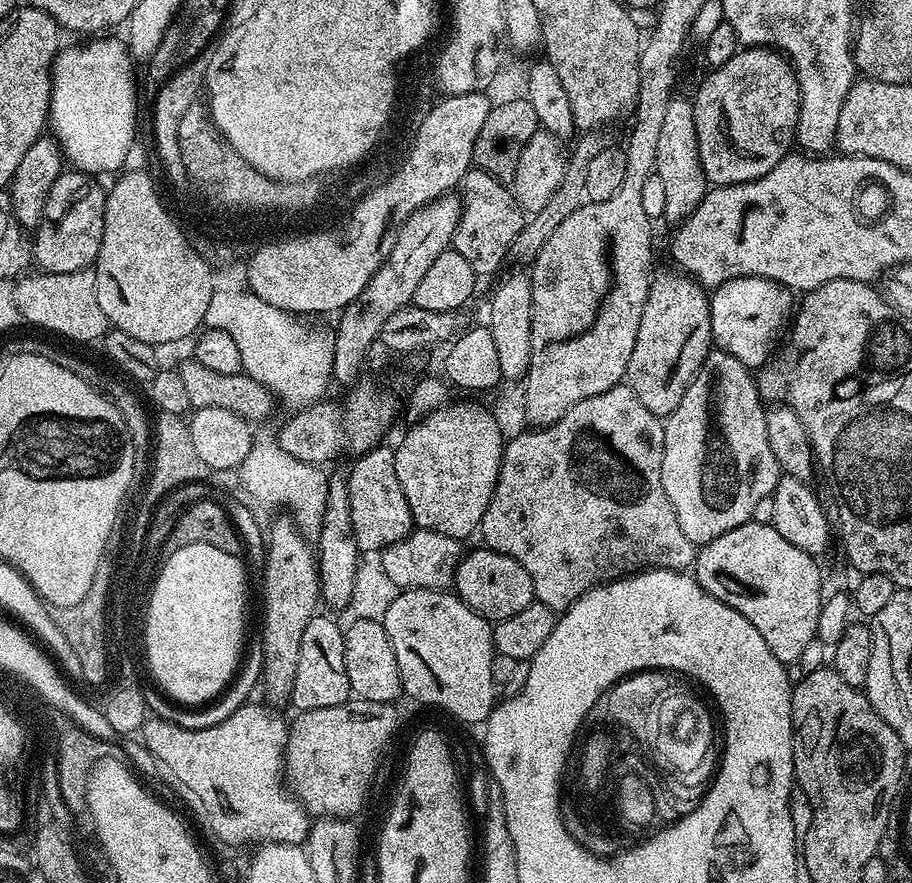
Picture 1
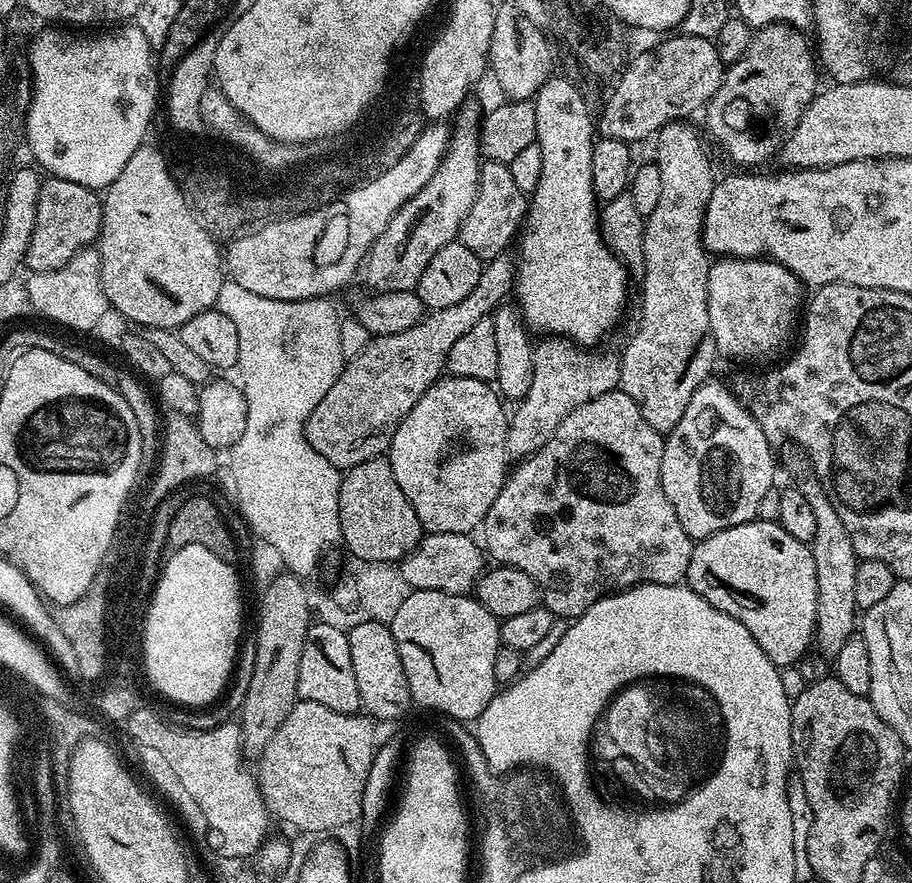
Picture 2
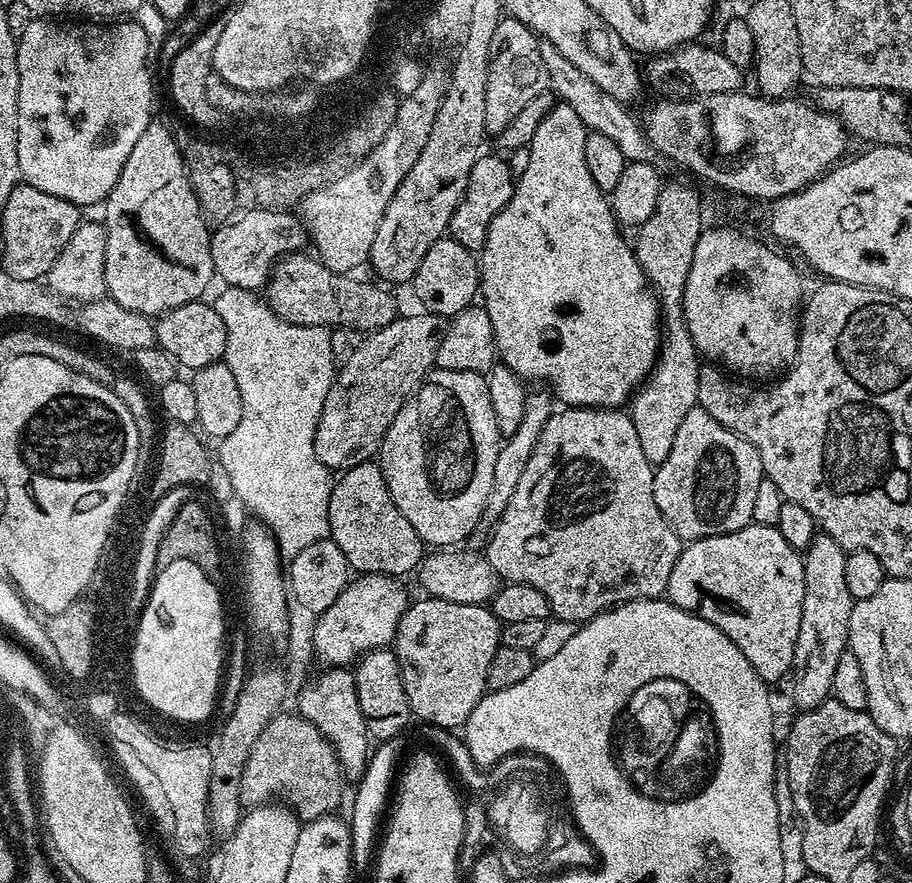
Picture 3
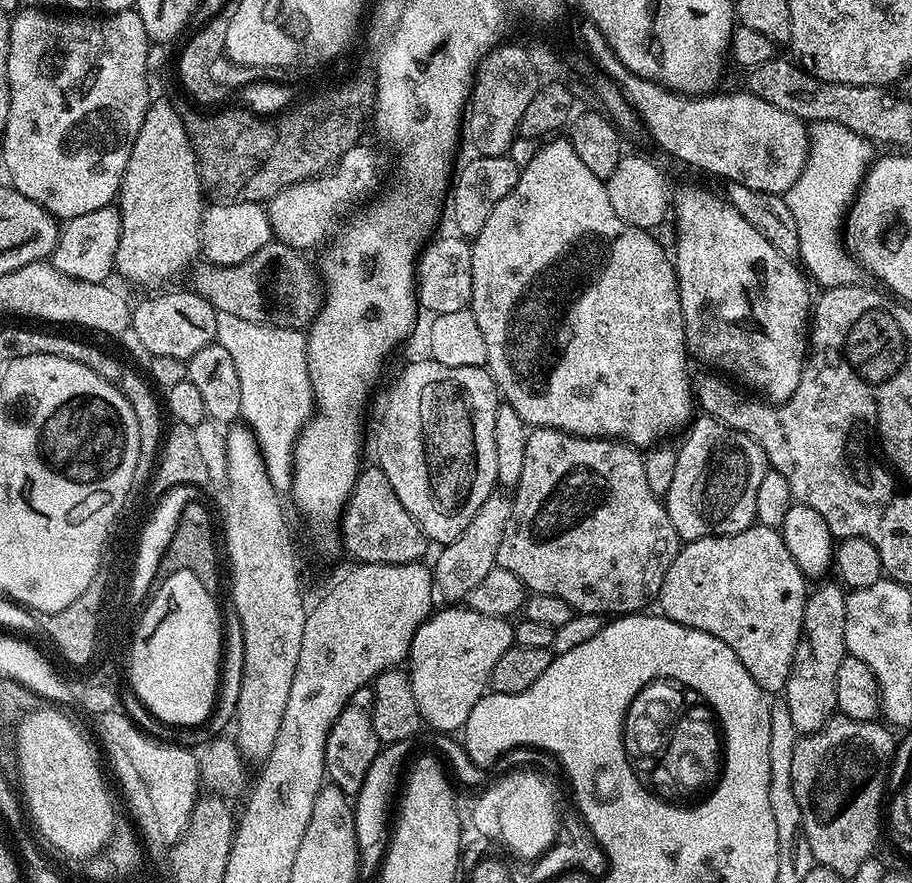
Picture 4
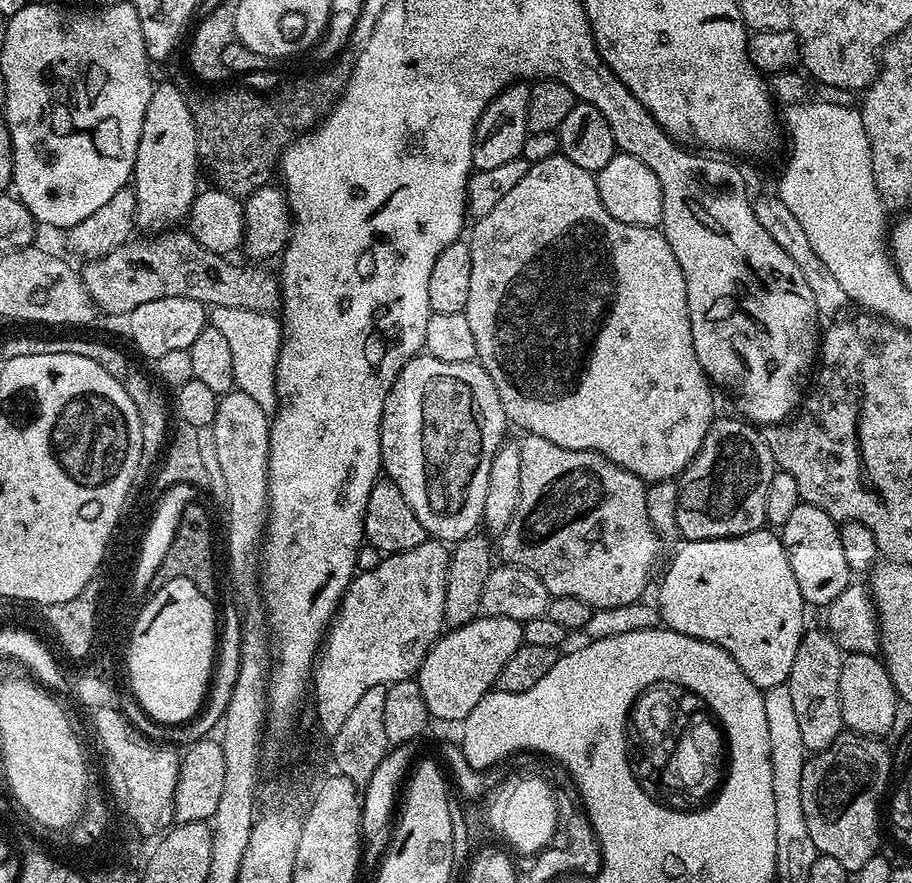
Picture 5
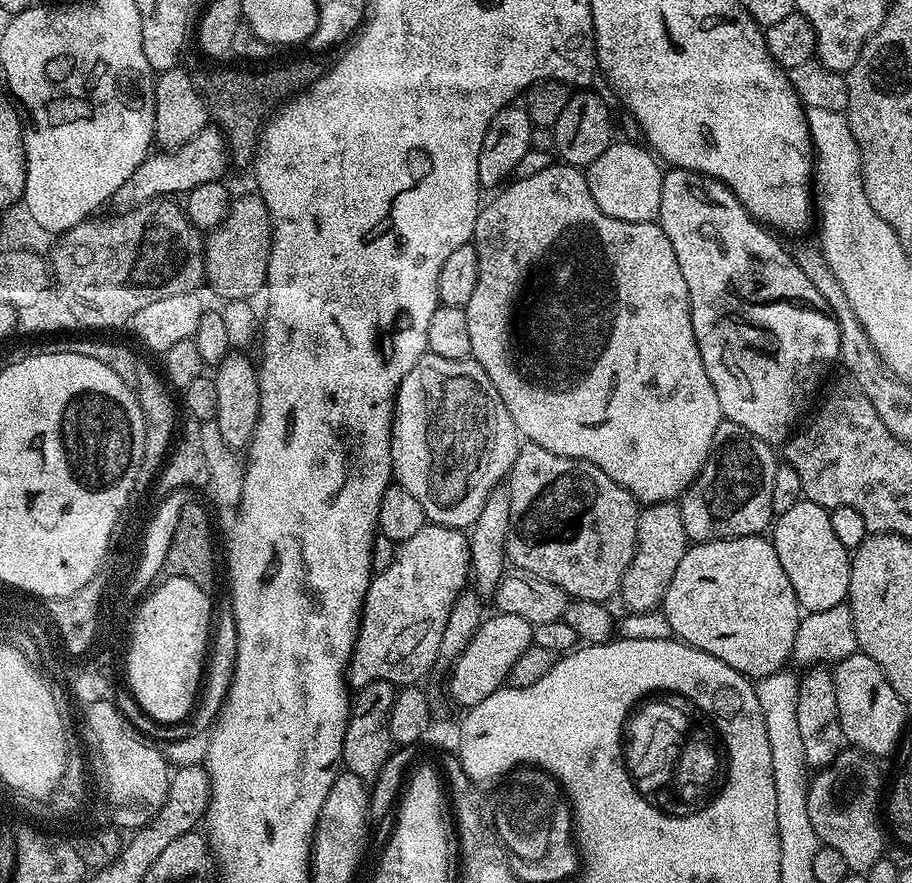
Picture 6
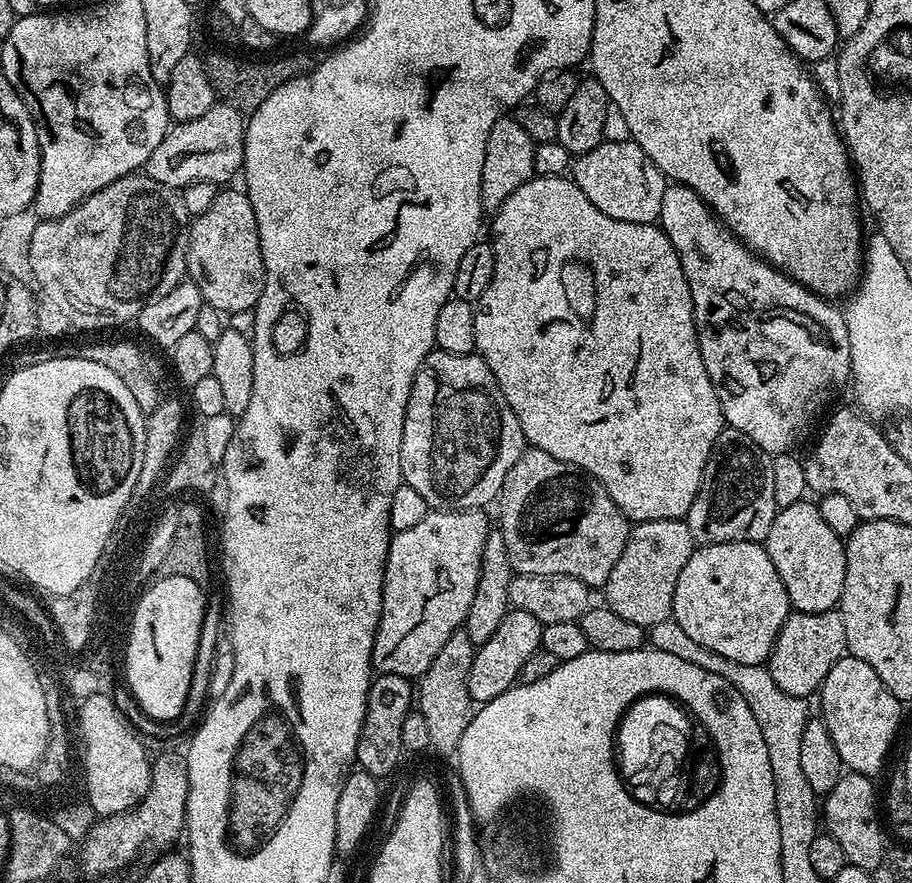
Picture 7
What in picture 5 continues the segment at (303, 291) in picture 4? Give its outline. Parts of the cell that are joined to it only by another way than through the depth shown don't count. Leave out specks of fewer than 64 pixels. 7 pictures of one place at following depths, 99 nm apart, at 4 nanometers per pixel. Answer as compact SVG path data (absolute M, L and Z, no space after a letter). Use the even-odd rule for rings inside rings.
M165 230L148 240L129 238L112 252L85 263L82 279L92 303L101 313L127 317L142 302L154 302L167 296L185 296L191 300L209 302L221 308L249 308L265 312L281 303L280 286L275 275L263 272L263 267L239 268L224 258L220 276L216 276L217 257L193 238L187 230Z

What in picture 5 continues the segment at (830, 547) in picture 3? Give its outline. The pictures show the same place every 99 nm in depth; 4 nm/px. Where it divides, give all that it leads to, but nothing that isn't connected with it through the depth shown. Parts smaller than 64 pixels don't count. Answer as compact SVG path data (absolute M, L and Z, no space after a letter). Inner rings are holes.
M805 631L800 640L798 654L794 654L794 666L788 675L790 698L794 702L794 715L802 733L805 753L815 754L826 750L845 731L840 701L840 675L844 665L842 649L837 646L832 633Z

